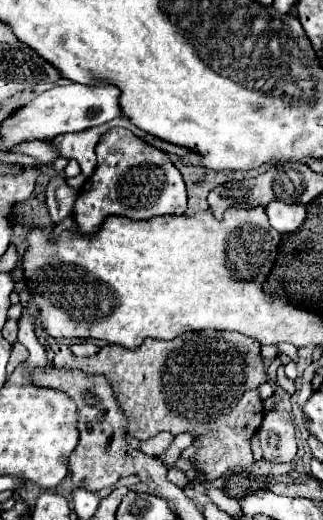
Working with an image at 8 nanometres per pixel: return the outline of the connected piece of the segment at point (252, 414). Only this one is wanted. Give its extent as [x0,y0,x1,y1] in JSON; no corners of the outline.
[47,331,267,485]

